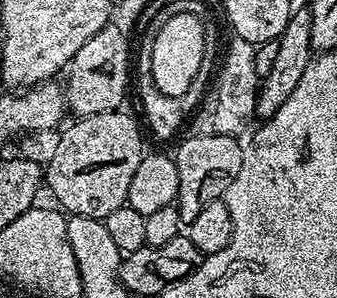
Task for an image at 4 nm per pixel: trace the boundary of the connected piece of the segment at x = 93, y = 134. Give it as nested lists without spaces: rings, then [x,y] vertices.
[[[124,109],[94,113],[72,122],[76,123],[69,122],[59,132],[60,140],[48,159],[48,167],[46,163],[42,179],[46,191],[69,216],[81,215],[102,221],[128,202],[130,180],[146,153],[144,139],[140,136],[141,124],[138,119],[136,124],[135,117],[127,115]]]

